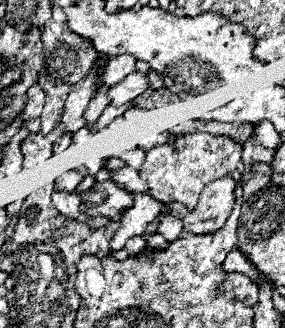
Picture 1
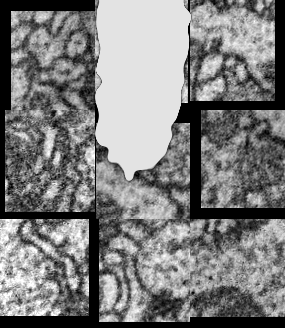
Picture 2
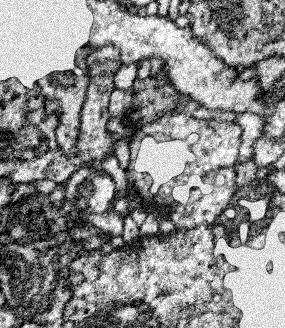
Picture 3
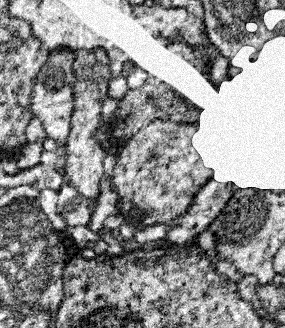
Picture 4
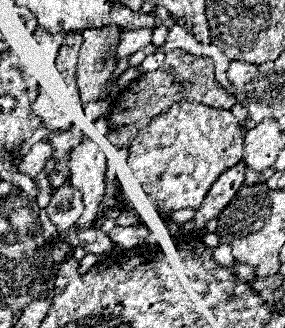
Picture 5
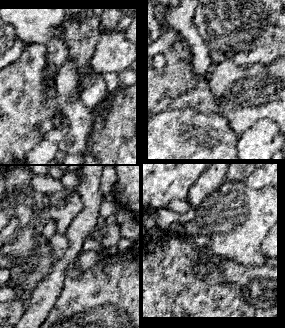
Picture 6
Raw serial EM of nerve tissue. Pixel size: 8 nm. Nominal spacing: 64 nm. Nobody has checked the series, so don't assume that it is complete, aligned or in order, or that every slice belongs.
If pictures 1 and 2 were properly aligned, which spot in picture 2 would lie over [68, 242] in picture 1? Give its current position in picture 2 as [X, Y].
[70, 119]

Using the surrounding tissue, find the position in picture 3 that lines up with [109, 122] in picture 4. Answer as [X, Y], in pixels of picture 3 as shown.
[114, 116]

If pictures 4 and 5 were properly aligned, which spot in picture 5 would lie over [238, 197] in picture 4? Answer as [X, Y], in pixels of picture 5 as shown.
[248, 190]

